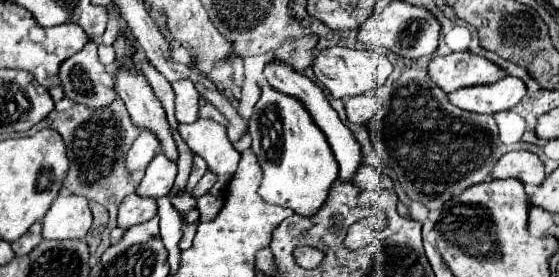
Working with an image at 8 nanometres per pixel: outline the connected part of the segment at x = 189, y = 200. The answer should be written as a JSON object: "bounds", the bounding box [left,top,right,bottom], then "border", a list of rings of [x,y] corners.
{"bounds":[170,192,197,214],"border":[[[186,192],[180,194],[180,196],[170,196],[172,198],[172,204],[178,208],[179,212],[185,214],[190,210],[190,208],[197,208],[196,200],[192,196],[188,196]]]}

